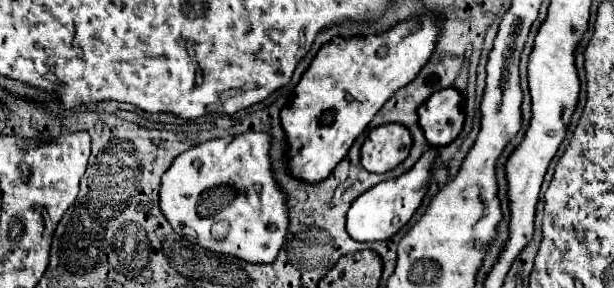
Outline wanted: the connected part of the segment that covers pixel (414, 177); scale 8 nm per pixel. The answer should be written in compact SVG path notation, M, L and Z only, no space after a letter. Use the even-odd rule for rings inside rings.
M429 148L417 160L415 168L407 170L399 178L379 182L377 186L363 192L347 212L347 232L351 234L351 238L357 242L377 242L377 240L389 240L393 234L397 234L411 220L415 210L421 206L421 200L431 184L431 170L435 158L437 158L437 148Z

